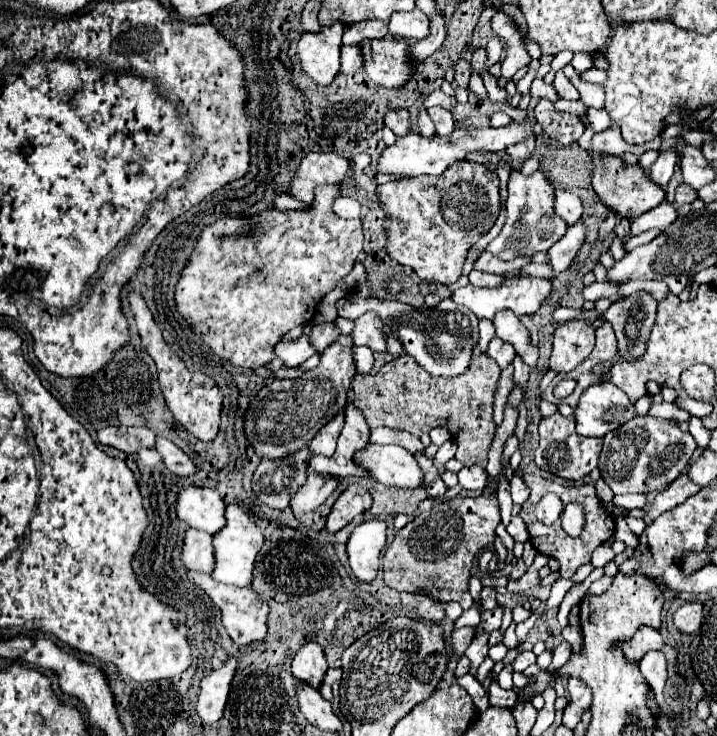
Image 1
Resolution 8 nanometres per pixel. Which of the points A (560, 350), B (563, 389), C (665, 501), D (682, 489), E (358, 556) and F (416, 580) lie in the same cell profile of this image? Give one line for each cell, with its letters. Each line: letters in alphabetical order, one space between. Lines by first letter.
A
B
C D
E
F

